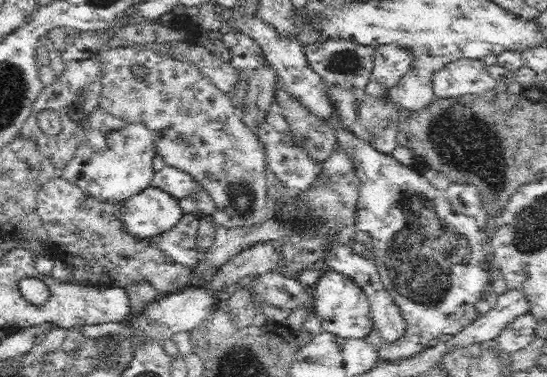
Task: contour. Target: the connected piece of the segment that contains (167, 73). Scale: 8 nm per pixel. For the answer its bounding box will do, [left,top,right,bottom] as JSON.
[92,44,270,227]

